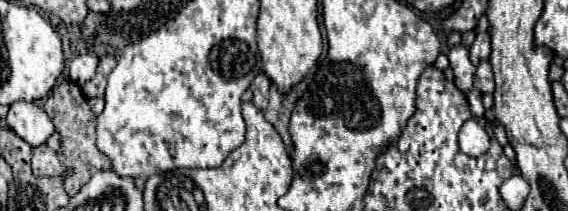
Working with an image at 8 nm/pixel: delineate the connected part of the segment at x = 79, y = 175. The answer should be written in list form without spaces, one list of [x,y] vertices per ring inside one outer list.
[[[59,81],[49,99],[43,105],[45,113],[51,117],[55,131],[61,135],[61,145],[63,145],[63,153],[57,155],[57,163],[31,163],[33,165],[33,173],[35,175],[65,175],[65,191],[69,195],[75,195],[79,191],[79,187],[83,183],[89,181],[89,177],[93,173],[97,173],[99,169],[109,169],[111,161],[105,153],[101,153],[95,145],[95,127],[97,127],[97,119],[91,113],[87,99],[83,97],[81,89],[77,83],[73,81]]]

